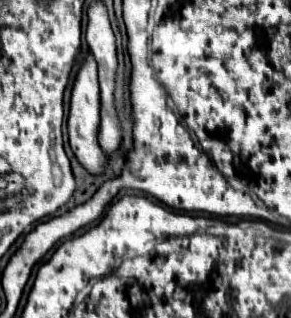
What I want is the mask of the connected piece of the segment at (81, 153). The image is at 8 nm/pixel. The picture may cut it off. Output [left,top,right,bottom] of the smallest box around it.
[67,55,105,175]

